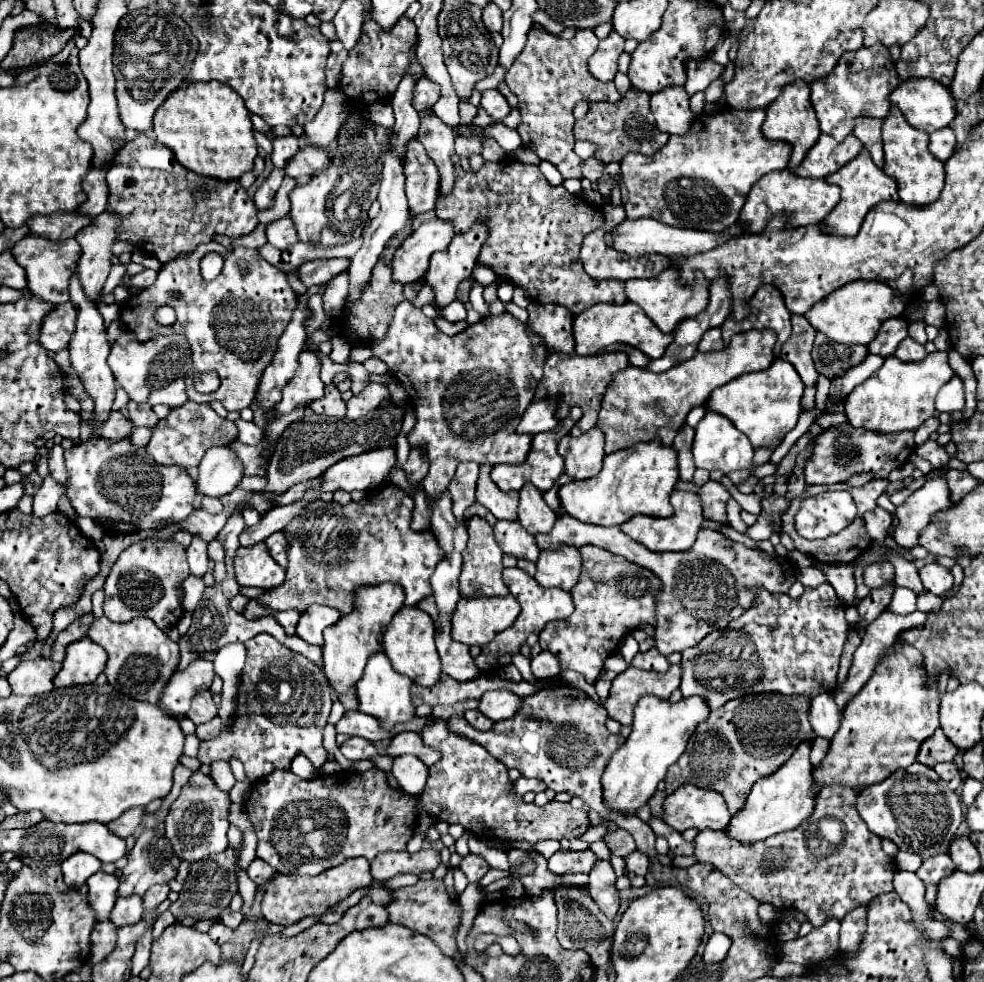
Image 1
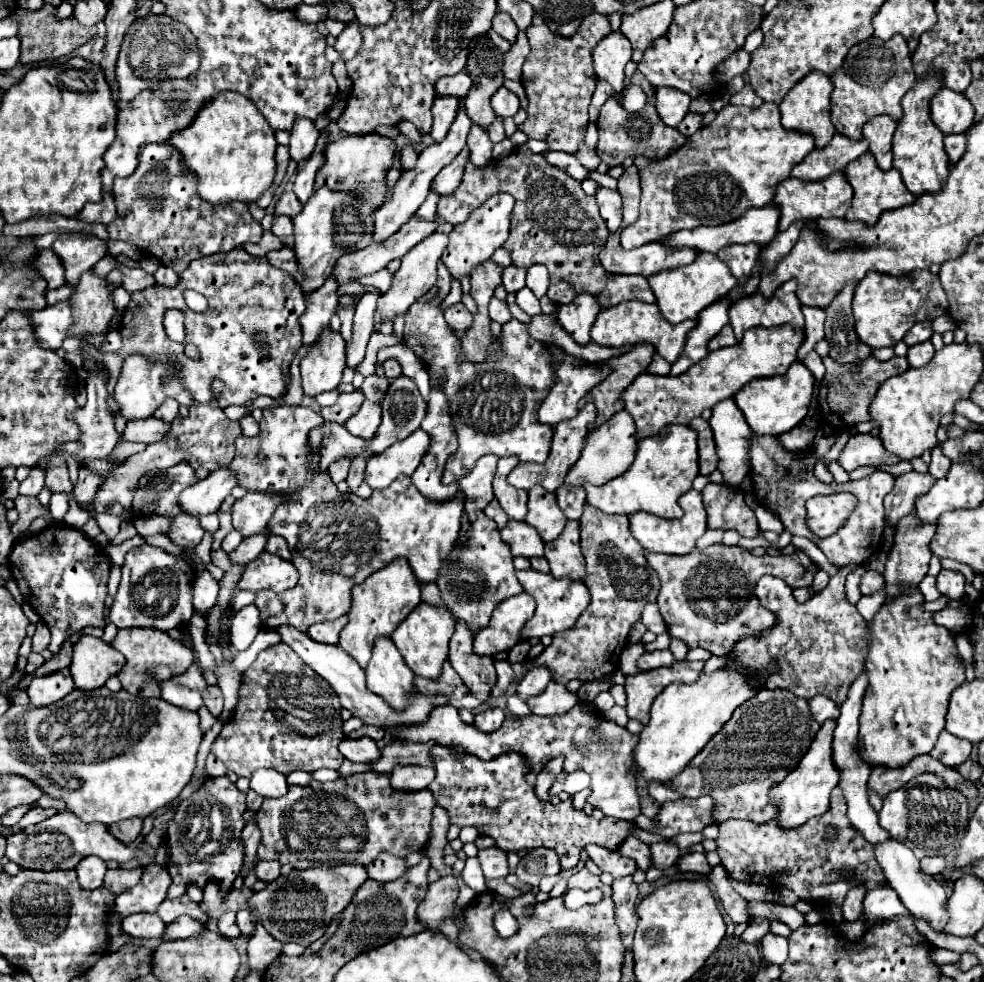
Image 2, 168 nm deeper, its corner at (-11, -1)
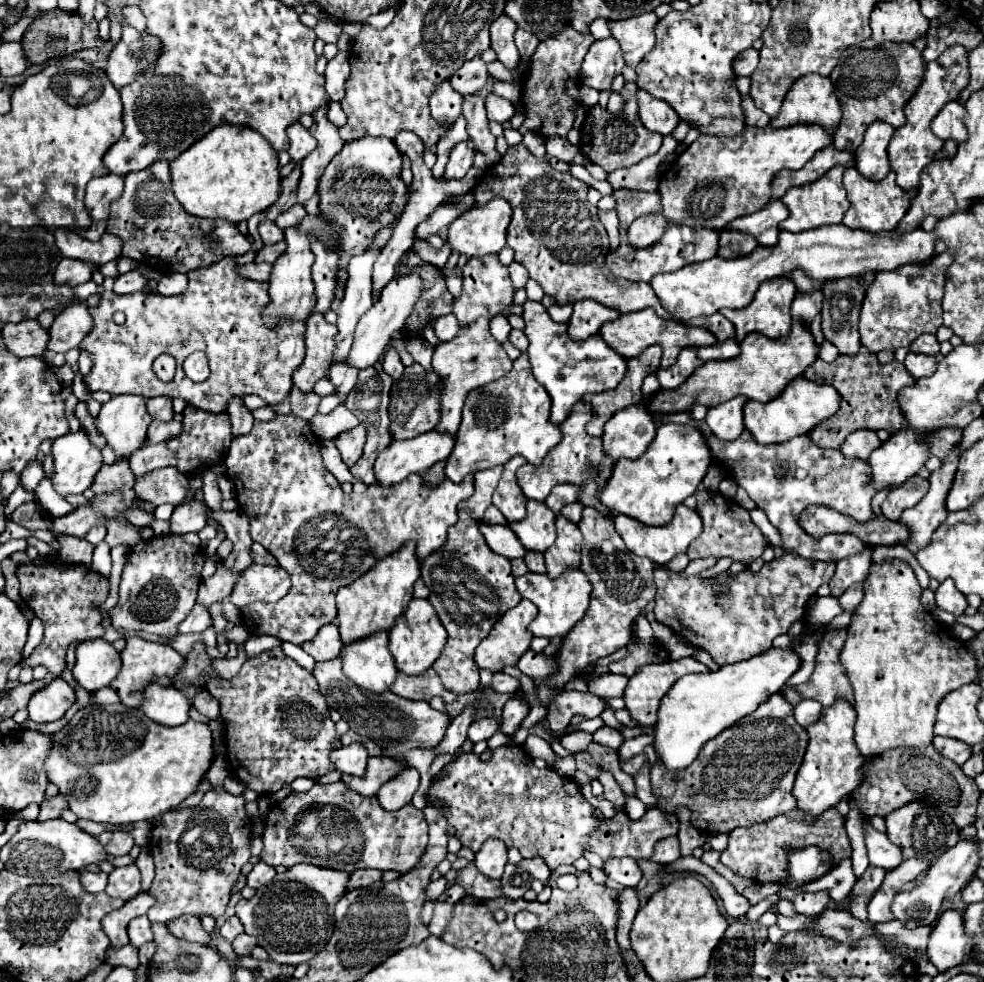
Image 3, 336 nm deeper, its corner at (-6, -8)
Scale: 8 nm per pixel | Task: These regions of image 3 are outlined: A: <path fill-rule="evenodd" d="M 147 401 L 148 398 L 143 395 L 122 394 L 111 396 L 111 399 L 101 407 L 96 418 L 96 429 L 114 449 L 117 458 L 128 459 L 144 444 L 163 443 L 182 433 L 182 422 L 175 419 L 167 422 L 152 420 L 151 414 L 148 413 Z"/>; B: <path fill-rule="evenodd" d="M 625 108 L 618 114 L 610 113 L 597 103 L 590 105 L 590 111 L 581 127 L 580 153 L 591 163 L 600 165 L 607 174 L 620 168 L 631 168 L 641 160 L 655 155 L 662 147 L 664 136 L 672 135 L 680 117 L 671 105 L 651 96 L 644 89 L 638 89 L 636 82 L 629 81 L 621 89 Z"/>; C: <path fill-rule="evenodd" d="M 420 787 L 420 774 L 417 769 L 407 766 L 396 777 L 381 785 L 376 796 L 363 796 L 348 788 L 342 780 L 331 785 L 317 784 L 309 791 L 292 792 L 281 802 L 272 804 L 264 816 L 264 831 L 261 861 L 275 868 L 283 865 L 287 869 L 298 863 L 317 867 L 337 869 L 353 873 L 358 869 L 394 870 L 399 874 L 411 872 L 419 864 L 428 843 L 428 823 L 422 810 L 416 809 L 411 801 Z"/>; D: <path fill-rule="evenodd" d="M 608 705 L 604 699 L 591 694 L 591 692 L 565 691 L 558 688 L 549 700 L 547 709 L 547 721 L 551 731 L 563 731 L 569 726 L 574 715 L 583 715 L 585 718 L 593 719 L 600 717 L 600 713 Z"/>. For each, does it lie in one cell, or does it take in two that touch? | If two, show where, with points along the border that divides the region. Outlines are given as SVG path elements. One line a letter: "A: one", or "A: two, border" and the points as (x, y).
A: two, border (152, 420), (146, 430), (144, 443)
B: two, border (638, 89), (636, 100), (639, 119), (651, 131), (664, 135)
C: two, border (376, 796), (378, 802), (387, 810), (396, 810), (408, 802), (410, 803)
D: one

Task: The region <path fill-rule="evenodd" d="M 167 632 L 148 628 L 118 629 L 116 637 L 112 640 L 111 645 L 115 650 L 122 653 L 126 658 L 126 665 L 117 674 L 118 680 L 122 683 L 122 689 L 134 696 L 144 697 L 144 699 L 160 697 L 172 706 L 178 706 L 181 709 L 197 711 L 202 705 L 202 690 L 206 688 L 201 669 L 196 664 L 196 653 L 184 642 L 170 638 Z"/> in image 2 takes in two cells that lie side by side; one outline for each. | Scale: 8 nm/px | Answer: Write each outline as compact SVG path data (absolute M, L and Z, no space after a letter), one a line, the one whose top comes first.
M148 628L118 629L111 645L126 658L126 665L117 674L122 689L144 699L159 697L159 684L188 670L196 664L196 653L184 642L170 638L167 632Z
M192 664L184 673L160 682L159 697L172 706L197 711L202 705L202 690L206 688L206 680L198 664Z

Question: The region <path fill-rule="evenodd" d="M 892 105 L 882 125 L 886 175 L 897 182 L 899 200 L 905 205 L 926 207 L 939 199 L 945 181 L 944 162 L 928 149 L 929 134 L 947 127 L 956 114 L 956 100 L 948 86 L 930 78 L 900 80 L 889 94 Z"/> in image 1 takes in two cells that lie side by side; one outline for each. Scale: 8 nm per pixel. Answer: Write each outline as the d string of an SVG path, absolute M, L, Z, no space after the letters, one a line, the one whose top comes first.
M930 78L900 80L899 85L889 94L889 102L892 108L901 111L902 117L911 127L927 134L947 127L956 114L957 102L951 95L949 87Z
M890 108L882 125L882 141L885 163L882 167L886 175L897 182L899 200L905 205L926 207L939 199L945 181L944 162L939 161L928 149L929 134L911 127L901 111Z

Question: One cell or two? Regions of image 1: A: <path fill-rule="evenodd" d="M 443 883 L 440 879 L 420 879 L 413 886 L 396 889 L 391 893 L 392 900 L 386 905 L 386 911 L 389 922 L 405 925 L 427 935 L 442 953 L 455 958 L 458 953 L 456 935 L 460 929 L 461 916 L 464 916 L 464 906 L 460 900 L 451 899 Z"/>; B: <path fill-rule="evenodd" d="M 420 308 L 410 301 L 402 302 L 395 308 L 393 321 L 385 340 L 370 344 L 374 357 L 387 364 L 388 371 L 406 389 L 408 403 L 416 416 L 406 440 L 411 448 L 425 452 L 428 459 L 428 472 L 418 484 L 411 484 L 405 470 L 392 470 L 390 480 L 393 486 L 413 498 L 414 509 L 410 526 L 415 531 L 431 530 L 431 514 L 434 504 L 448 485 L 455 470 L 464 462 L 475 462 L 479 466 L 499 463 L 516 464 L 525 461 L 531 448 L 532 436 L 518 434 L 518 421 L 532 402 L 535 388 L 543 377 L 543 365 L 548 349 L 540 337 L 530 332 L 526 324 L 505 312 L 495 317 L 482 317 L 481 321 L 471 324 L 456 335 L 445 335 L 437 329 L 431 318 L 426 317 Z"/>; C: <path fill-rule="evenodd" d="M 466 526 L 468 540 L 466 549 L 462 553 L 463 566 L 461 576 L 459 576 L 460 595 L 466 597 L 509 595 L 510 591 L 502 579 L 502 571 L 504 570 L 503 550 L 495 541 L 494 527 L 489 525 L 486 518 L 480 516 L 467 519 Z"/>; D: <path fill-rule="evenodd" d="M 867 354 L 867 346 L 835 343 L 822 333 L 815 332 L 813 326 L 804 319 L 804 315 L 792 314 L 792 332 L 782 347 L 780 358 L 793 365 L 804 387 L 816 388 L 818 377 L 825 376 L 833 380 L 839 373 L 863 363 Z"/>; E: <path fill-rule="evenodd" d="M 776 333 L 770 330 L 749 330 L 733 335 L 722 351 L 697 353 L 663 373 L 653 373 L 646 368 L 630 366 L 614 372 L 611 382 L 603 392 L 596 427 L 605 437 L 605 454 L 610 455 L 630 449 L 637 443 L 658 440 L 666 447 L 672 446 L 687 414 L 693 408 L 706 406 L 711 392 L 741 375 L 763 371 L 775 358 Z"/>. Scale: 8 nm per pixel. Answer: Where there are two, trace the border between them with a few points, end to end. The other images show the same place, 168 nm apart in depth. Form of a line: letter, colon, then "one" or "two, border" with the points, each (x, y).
A: one
B: one
C: one
D: two, border (816, 332), (811, 347), (811, 357), (814, 369), (819, 376)
E: one

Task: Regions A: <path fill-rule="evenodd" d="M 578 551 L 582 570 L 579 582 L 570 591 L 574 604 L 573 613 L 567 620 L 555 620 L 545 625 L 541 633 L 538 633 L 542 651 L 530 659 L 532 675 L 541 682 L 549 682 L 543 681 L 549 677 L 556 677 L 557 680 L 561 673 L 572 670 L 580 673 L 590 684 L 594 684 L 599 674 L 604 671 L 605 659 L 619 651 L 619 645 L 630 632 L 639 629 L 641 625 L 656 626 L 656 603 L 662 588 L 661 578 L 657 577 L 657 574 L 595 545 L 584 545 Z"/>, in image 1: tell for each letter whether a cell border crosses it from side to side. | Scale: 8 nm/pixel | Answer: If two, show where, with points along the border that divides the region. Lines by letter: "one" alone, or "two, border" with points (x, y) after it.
A: two, border (542, 651), (549, 650), (557, 657), (561, 672)

